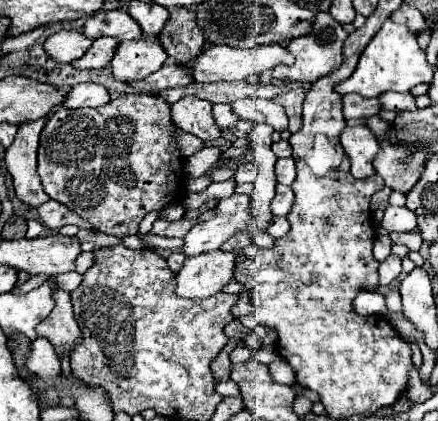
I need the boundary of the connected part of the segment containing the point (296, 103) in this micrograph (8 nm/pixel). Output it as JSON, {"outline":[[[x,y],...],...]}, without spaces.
{"outline":[[[298,87],[298,89],[294,89],[290,93],[284,93],[278,99],[274,99],[288,113],[288,119],[290,119],[288,131],[290,133],[296,133],[296,131],[302,129],[302,101],[304,101],[304,95],[306,95],[306,91],[302,87]]]}

